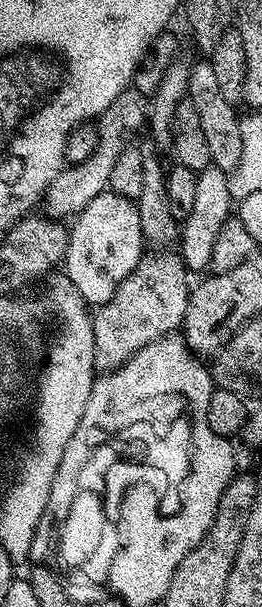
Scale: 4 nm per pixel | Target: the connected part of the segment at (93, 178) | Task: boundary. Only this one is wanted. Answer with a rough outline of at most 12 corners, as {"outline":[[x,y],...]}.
{"outline":[[119,92],[100,116],[93,154],[66,165],[43,195],[58,220],[81,214],[109,189],[111,168],[147,98]]}

